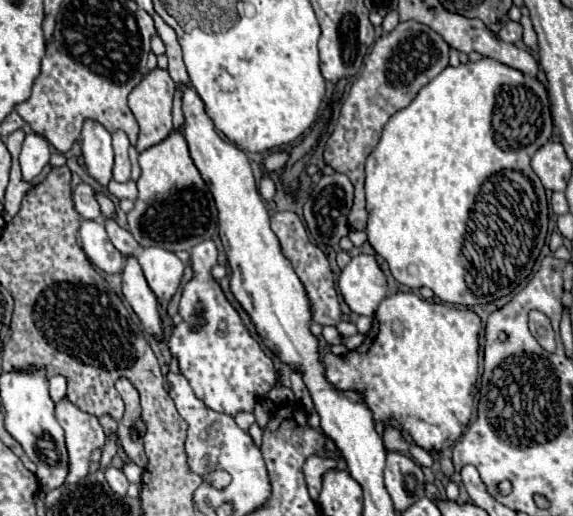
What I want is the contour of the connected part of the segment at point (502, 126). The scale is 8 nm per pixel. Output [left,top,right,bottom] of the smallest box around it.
[364,58,553,306]

